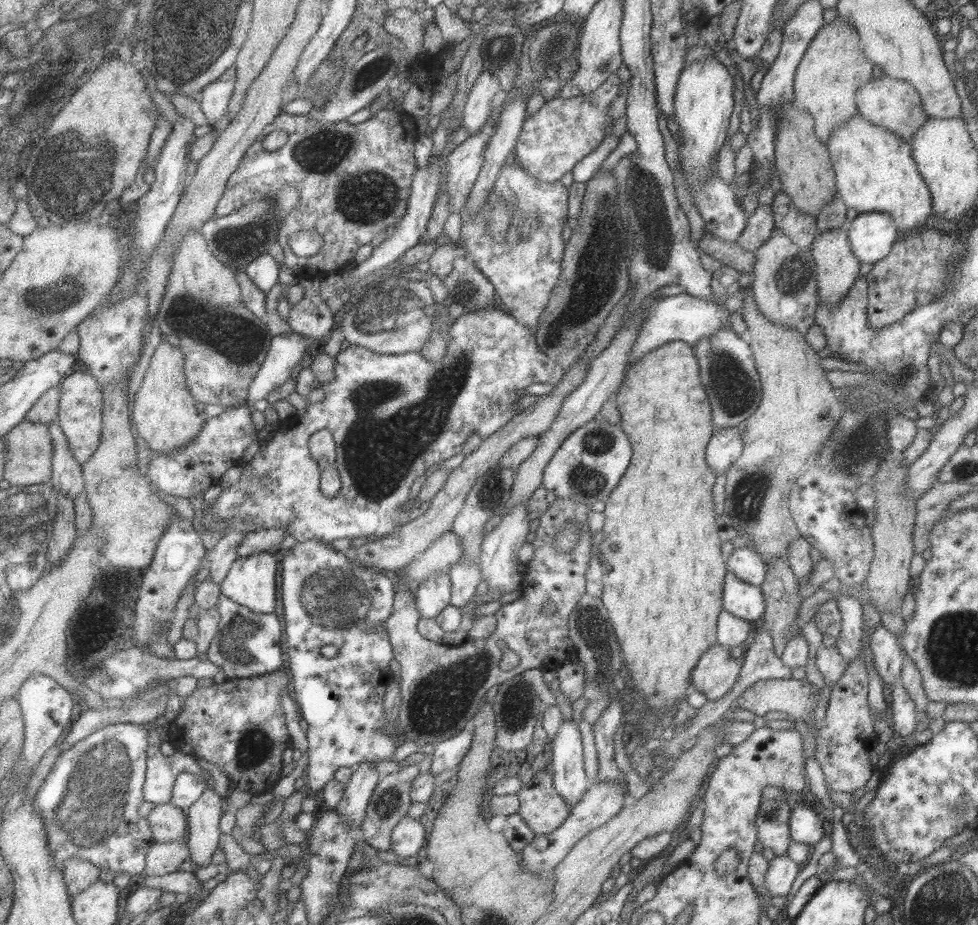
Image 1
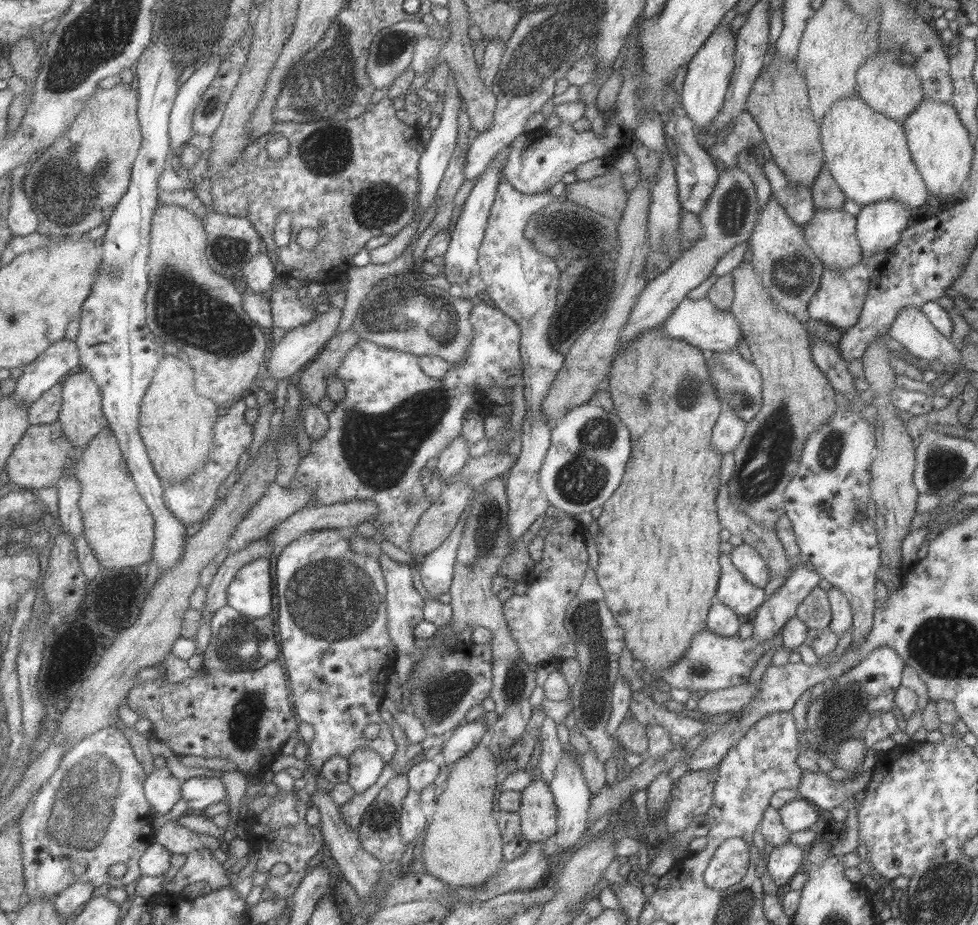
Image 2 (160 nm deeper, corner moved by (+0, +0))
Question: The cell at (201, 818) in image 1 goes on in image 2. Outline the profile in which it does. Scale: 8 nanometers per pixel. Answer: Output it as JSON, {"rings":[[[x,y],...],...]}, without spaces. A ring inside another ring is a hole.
{"rings":[[[205,847],[187,856],[187,862],[177,871],[177,876],[166,884],[166,891],[181,894],[185,886],[197,882],[207,882],[212,890],[221,890],[233,885],[234,877],[229,874],[229,870],[223,868],[219,860],[215,860],[211,851]]]}

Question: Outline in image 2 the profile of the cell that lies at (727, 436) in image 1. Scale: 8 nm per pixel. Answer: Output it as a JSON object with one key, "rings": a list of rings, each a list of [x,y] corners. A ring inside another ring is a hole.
{"rings":[[[723,405],[720,410],[719,417],[713,426],[711,444],[723,456],[725,453],[731,453],[735,450],[735,446],[739,445],[746,423],[729,406]]]}

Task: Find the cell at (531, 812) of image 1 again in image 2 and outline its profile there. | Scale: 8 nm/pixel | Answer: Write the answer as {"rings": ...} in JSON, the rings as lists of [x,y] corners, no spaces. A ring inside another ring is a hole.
{"rings":[[[536,775],[530,783],[520,792],[520,807],[517,811],[520,816],[520,829],[522,835],[531,843],[543,843],[555,834],[557,809],[549,785]]]}

